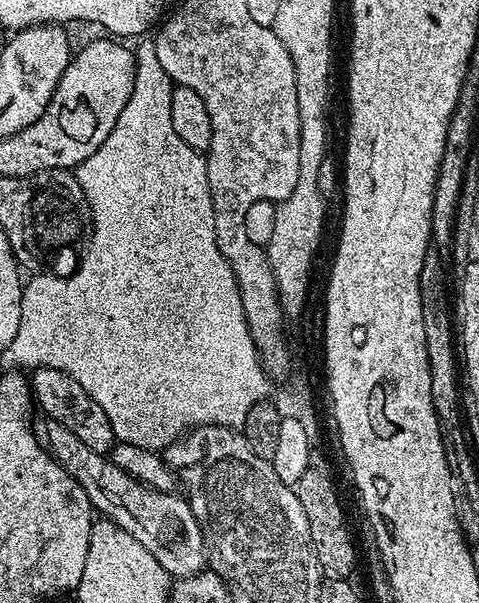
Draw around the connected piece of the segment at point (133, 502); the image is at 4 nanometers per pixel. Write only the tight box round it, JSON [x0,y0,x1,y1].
[43,422,207,577]

